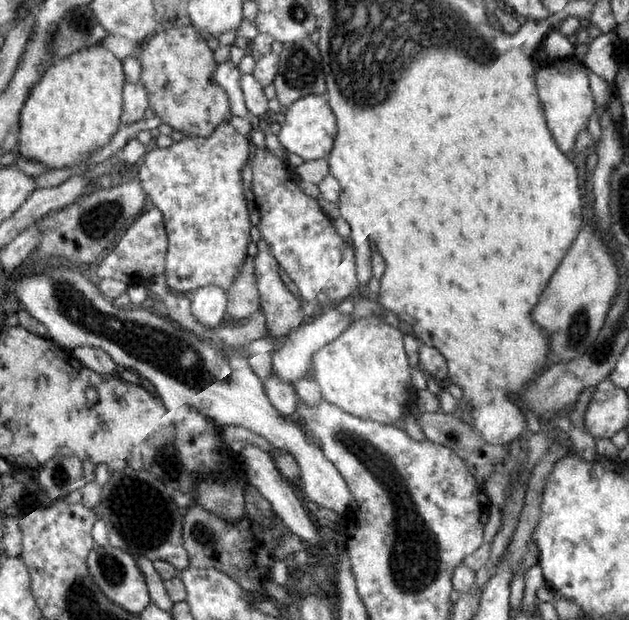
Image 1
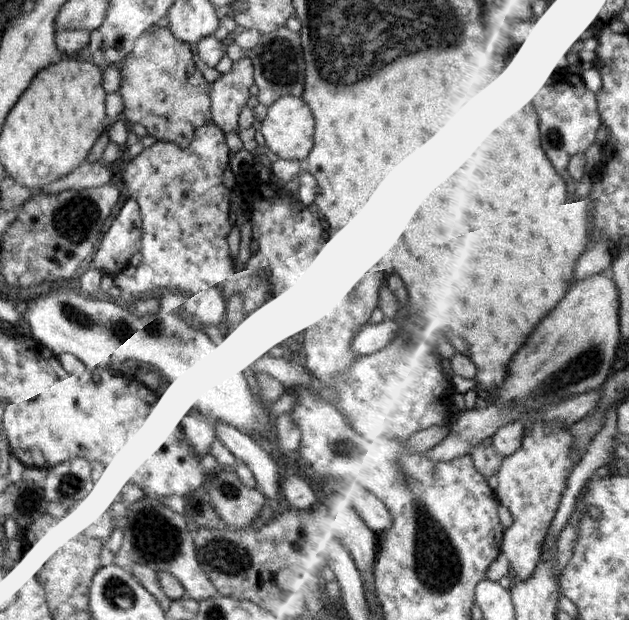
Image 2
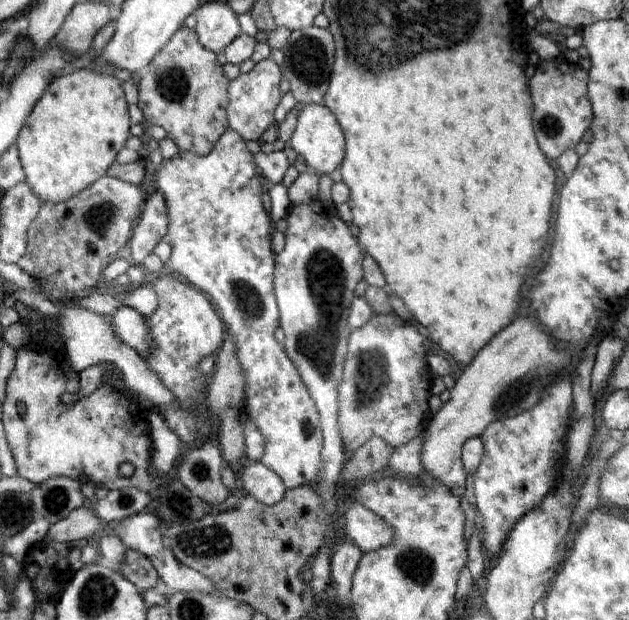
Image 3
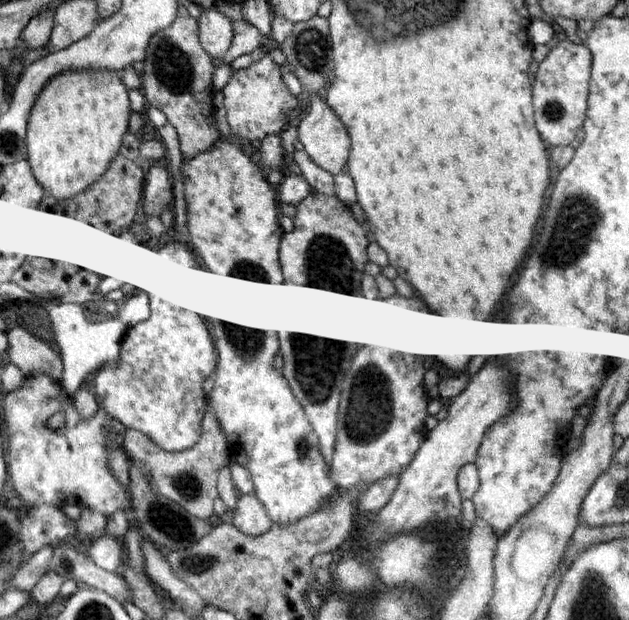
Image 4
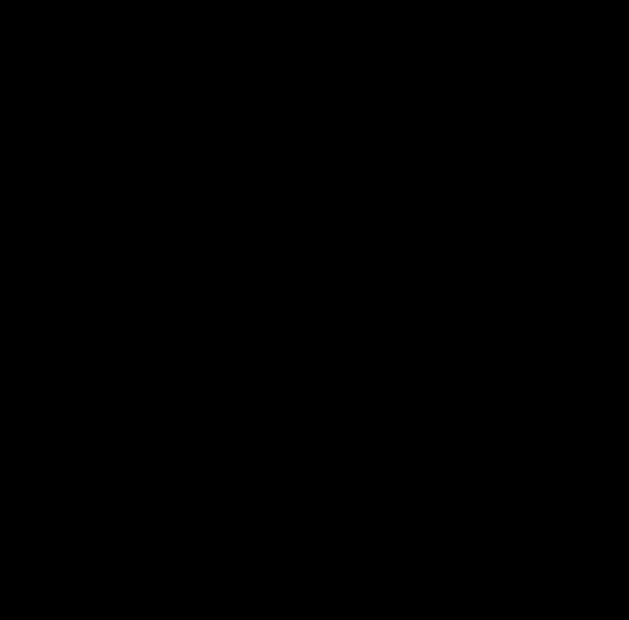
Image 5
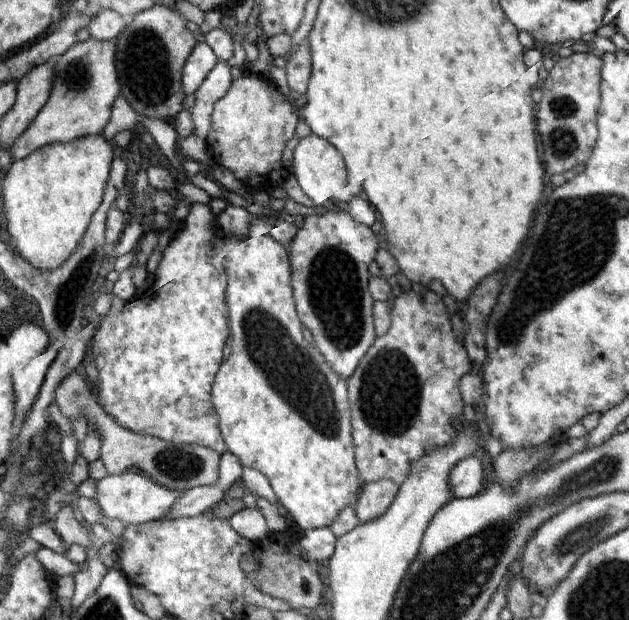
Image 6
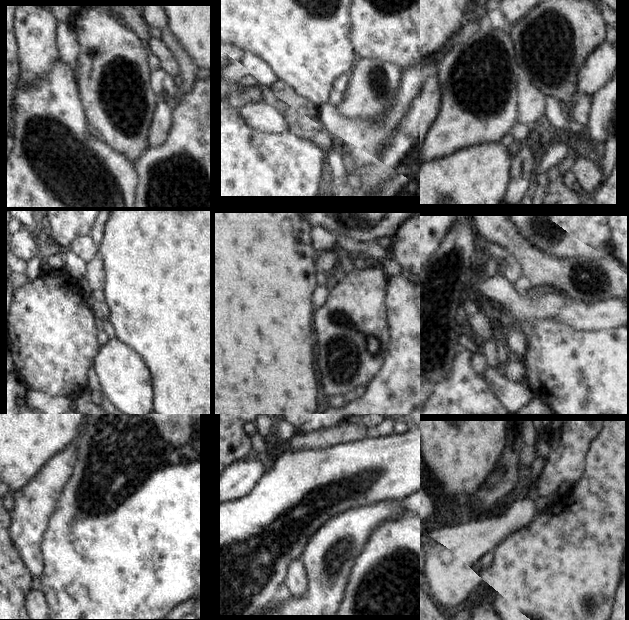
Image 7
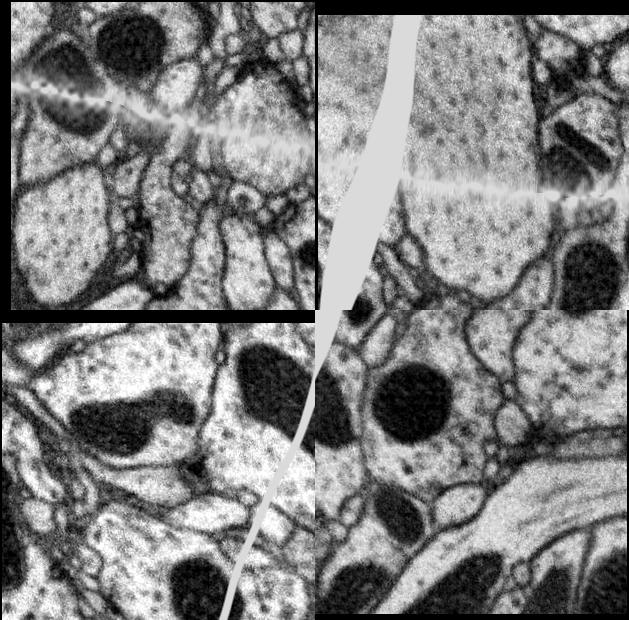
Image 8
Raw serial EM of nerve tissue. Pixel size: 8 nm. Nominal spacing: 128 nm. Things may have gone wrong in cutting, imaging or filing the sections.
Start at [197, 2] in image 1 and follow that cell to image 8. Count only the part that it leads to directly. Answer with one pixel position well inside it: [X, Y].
[178, 86]

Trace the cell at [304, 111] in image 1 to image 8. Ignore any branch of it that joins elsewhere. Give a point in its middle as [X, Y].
[336, 197]

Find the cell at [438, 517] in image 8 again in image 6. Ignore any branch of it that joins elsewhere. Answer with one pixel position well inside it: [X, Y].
[466, 480]

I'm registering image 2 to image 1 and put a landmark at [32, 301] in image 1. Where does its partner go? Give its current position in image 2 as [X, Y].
[14, 298]

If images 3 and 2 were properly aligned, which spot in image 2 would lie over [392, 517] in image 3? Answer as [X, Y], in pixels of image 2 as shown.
[419, 516]

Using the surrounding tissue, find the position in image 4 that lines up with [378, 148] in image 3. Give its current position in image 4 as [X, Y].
[381, 135]

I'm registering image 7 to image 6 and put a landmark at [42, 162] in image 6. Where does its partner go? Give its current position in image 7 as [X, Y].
[448, 149]

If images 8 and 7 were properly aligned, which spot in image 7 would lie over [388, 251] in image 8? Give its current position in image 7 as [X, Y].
[147, 22]

